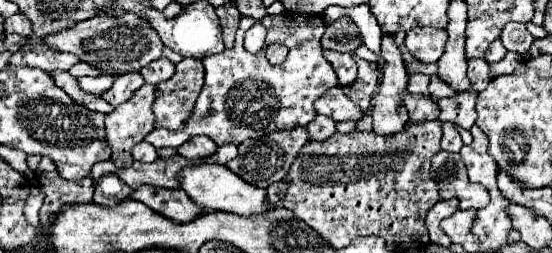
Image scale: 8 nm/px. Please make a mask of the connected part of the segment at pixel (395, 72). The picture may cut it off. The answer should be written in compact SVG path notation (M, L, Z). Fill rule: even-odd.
M383 32L381 56L385 60L381 68L381 84L379 92L373 96L369 114L373 116L373 130L377 134L395 134L401 132L409 120L401 100L401 92L407 88L407 70L393 34L389 32Z

